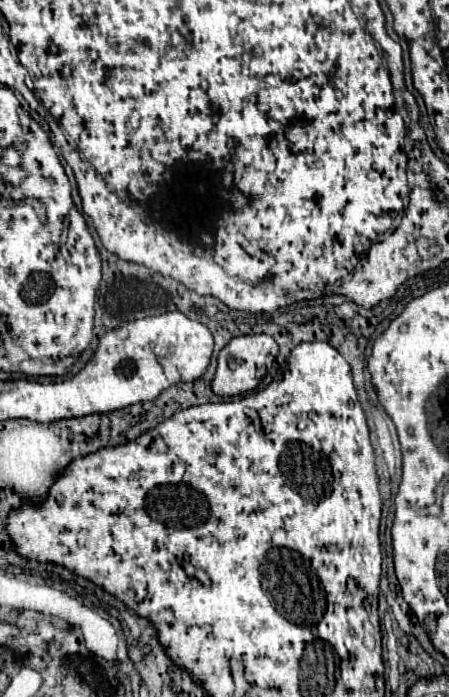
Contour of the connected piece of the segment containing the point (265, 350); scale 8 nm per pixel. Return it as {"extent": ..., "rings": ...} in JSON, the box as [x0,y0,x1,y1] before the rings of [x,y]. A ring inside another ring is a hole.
{"extent":[211,334,279,396],"rings":[[[249,334],[233,338],[217,356],[217,372],[211,382],[211,390],[219,396],[239,396],[255,390],[259,384],[259,372],[263,378],[267,368],[273,364],[277,352],[279,352],[277,342],[267,334]]]}

